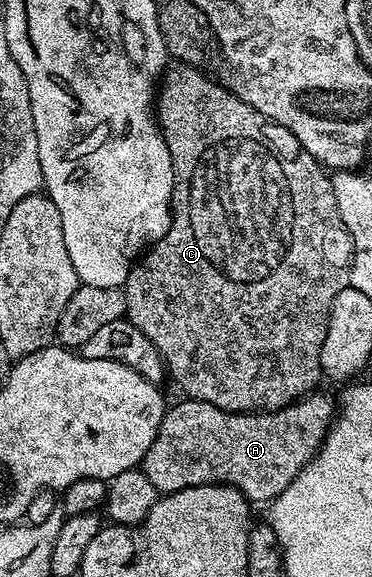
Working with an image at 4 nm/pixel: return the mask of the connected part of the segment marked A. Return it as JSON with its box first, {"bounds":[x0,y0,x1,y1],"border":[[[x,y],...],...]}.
{"bounds":[141,393,337,505],"border":[[[308,393],[295,400],[289,407],[282,407],[276,411],[226,411],[225,409],[217,409],[217,405],[209,405],[200,399],[190,397],[180,398],[180,403],[175,403],[166,408],[163,412],[163,420],[157,429],[157,437],[153,441],[153,445],[149,445],[149,453],[145,453],[141,469],[145,473],[145,477],[149,477],[149,481],[153,481],[153,485],[160,493],[170,493],[172,491],[180,491],[181,489],[189,489],[197,485],[205,485],[206,483],[226,483],[228,487],[235,487],[244,495],[244,497],[252,504],[262,505],[270,504],[272,499],[276,499],[291,482],[297,477],[297,473],[301,473],[304,465],[318,453],[319,447],[323,443],[327,431],[330,429],[332,422],[337,414],[337,403],[334,398],[330,399],[327,395],[319,395],[320,393]]]}

